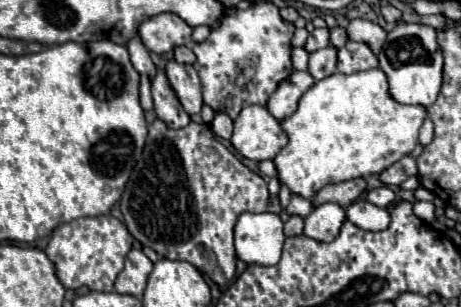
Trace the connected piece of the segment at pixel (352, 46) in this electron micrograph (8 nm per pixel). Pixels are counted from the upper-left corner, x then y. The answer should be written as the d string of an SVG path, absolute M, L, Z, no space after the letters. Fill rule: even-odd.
M347 41L343 49L339 49L339 63L337 69L341 73L357 73L377 67L377 57L365 43Z

